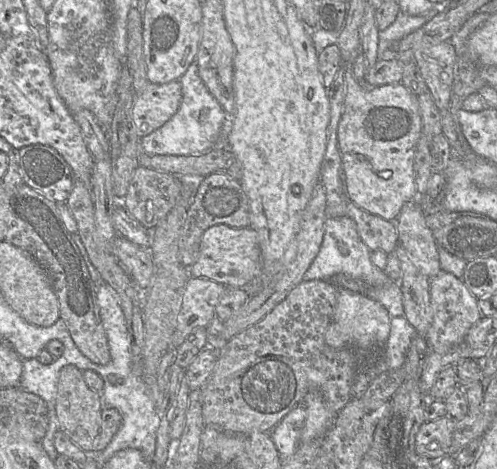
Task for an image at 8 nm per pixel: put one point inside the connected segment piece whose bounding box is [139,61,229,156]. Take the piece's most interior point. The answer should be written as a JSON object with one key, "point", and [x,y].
{"point":[199,122]}

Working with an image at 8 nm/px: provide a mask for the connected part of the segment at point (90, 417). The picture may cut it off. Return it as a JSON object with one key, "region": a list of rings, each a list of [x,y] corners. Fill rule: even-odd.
{"region":[[[64,366],[57,382],[56,417],[59,430],[84,452],[92,452],[99,433],[101,412],[104,404],[100,393],[92,391],[83,379],[83,372],[76,366]]]}

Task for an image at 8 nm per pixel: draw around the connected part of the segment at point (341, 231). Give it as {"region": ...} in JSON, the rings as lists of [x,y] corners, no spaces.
{"region":[[[326,217],[324,237],[318,255],[304,274],[304,280],[332,280],[339,275],[359,279],[366,284],[364,292],[378,301],[391,317],[404,315],[403,296],[398,282],[392,281],[370,258],[370,250],[361,240],[355,223],[348,217]]]}

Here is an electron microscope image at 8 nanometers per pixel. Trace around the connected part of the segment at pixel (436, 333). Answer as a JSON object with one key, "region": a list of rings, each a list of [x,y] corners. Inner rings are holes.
{"region":[[[440,271],[430,279],[432,324],[426,334],[430,351],[446,354],[463,343],[470,328],[481,319],[478,299],[468,290],[462,279],[452,273]]]}

